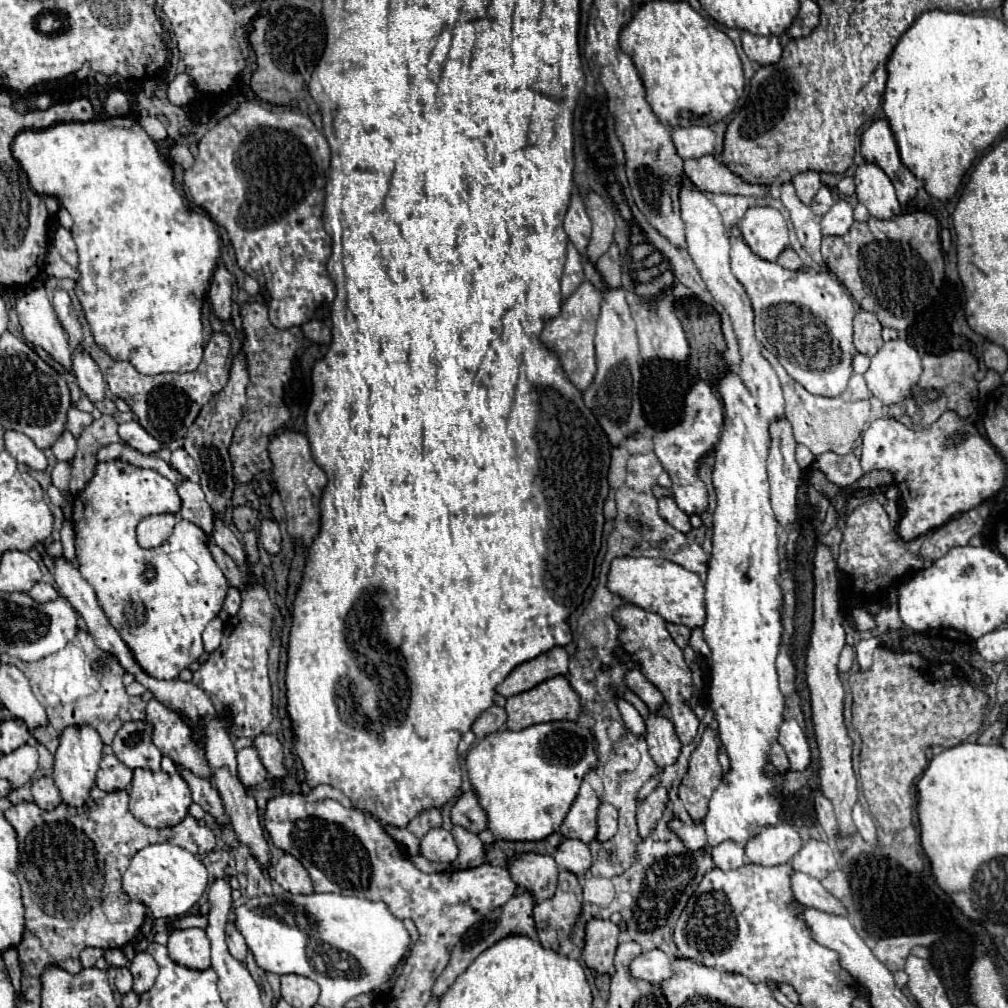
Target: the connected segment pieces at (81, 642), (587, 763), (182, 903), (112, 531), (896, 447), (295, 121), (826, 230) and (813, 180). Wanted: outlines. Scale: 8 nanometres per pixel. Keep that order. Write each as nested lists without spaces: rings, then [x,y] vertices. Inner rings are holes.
[[[79,630],[77,636],[67,642],[67,646],[39,662],[23,662],[11,656],[1,656],[1,662],[17,666],[31,682],[35,696],[47,710],[51,720],[49,726],[37,728],[33,736],[39,744],[49,746],[51,752],[59,746],[59,736],[67,726],[91,726],[99,732],[103,744],[111,744],[117,730],[125,722],[145,720],[145,702],[135,696],[127,696],[123,686],[125,668],[115,656],[95,646],[89,632]]]
[[[569,720],[533,724],[519,732],[497,730],[479,740],[465,758],[467,776],[487,814],[487,828],[501,840],[543,840],[557,832],[579,792],[583,776],[593,770],[593,764],[597,764],[597,756],[593,752],[591,730]]]
[[[149,844],[139,850],[123,874],[123,890],[131,900],[145,904],[153,918],[177,918],[203,896],[207,888],[207,868],[191,852],[171,844]]]
[[[121,460],[97,462],[95,476],[79,494],[75,494],[73,500],[75,550],[81,564],[79,572],[93,586],[101,608],[105,610],[113,628],[129,646],[135,662],[141,666],[143,672],[157,680],[175,680],[179,678],[181,670],[189,668],[195,660],[199,660],[199,656],[205,652],[201,632],[219,614],[229,588],[221,568],[215,564],[207,548],[207,534],[189,520],[177,522],[169,540],[155,550],[145,550],[137,544],[135,526],[141,522],[141,518],[163,512],[177,514],[179,510],[181,498],[173,482],[169,482],[155,470],[145,470]],[[145,566],[151,566],[155,572],[151,580],[143,578]]]
[[[945,412],[937,422],[933,422],[927,430],[915,432],[897,422],[895,418],[879,418],[863,434],[861,444],[861,468],[863,472],[871,470],[889,470],[895,476],[897,488],[901,492],[901,498],[905,502],[905,514],[901,516],[897,524],[897,532],[903,540],[919,538],[921,534],[931,532],[933,528],[939,528],[947,520],[951,520],[957,514],[963,514],[975,506],[979,506],[983,500],[997,494],[1005,484],[1005,462],[995,452],[995,448],[981,438],[981,434],[969,434],[977,432],[973,424],[969,424],[965,418],[957,416],[955,412]]]
[[[243,102],[237,106],[235,112],[231,112],[229,116],[225,116],[223,120],[219,120],[197,144],[197,156],[195,162],[189,170],[185,170],[183,174],[183,182],[189,188],[195,204],[199,204],[219,226],[223,226],[229,234],[231,246],[235,250],[235,258],[239,268],[253,276],[273,298],[271,302],[271,310],[269,310],[269,320],[277,326],[277,328],[293,328],[293,326],[301,326],[305,322],[309,322],[315,314],[315,308],[323,302],[331,302],[333,300],[333,282],[329,280],[327,274],[327,260],[329,260],[329,252],[331,252],[331,236],[325,232],[323,228],[323,200],[325,200],[325,182],[327,182],[327,172],[329,172],[329,144],[325,140],[325,136],[315,128],[315,124],[311,122],[309,116],[299,114],[299,112],[271,112],[265,110],[263,106],[255,104],[255,102]]]
[[[839,200],[833,208],[821,218],[821,228],[825,236],[841,236],[849,232],[853,224],[853,208],[847,200]]]
[[[805,170],[793,176],[793,186],[797,190],[797,196],[801,198],[803,204],[811,204],[813,196],[817,194],[817,188],[821,186],[819,182],[819,172],[813,170]]]

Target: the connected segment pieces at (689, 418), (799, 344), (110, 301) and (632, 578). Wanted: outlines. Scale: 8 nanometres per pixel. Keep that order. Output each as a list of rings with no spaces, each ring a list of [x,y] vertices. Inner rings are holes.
[[[697,380],[685,396],[681,422],[667,430],[657,430],[653,436],[655,454],[663,464],[663,468],[669,472],[673,482],[671,490],[675,502],[687,514],[701,514],[707,508],[707,490],[697,476],[697,468],[699,460],[717,444],[721,430],[723,430],[723,406],[717,394],[711,390],[711,386],[705,380]]]
[[[737,226],[729,228],[729,236],[731,236],[731,270],[751,298],[751,304],[755,310],[757,340],[765,348],[771,348],[777,354],[777,360],[783,364],[787,374],[793,380],[797,380],[805,390],[819,396],[839,396],[845,390],[849,376],[853,374],[851,360],[857,354],[851,342],[853,338],[851,322],[857,312],[857,304],[853,302],[851,294],[833,274],[821,274],[821,272],[813,274],[813,272],[801,272],[801,270],[793,272],[793,270],[781,268],[777,262],[759,258],[745,244]]]
[[[109,118],[109,120],[95,120],[95,122],[61,122],[43,130],[23,130],[21,134],[15,136],[13,140],[13,156],[15,160],[21,164],[21,168],[25,170],[31,188],[37,194],[47,194],[47,196],[55,196],[61,206],[65,206],[69,210],[69,214],[73,216],[73,240],[77,244],[77,252],[79,252],[79,278],[75,282],[75,294],[81,302],[81,308],[85,312],[85,320],[89,324],[89,330],[95,338],[95,342],[113,358],[113,360],[127,360],[133,364],[133,368],[141,374],[147,376],[157,376],[157,374],[165,374],[165,372],[193,372],[203,356],[203,325],[201,321],[202,306],[204,298],[209,289],[211,276],[217,268],[217,258],[221,254],[221,238],[217,234],[217,226],[215,222],[207,216],[207,214],[193,214],[187,210],[185,200],[181,198],[181,194],[175,190],[173,186],[173,170],[171,166],[159,156],[157,146],[153,144],[153,140],[149,140],[149,134],[133,120],[133,118]],[[17,138],[29,140],[25,142],[21,148],[17,148]]]
[[[615,558],[607,574],[607,588],[621,596],[625,602],[659,614],[673,624],[685,624],[689,628],[701,628],[705,624],[705,586],[697,574],[683,566],[661,558]]]

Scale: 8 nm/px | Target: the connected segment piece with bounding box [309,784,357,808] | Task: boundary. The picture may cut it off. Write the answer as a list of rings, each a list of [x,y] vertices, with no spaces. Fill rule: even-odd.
[[[327,784],[313,788],[313,790],[311,790],[311,794],[309,794],[309,800],[323,800],[323,798],[333,798],[333,800],[339,800],[345,808],[357,808],[357,804],[355,804],[353,800],[349,800],[349,798],[347,798],[341,790],[333,788],[333,786],[327,786]]]

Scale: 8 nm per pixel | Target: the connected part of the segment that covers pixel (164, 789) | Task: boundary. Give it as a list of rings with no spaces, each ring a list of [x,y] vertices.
[[[137,768],[133,770],[133,782],[129,788],[129,808],[131,814],[141,820],[145,826],[151,828],[165,828],[179,824],[187,814],[189,814],[189,804],[191,804],[191,790],[187,782],[181,778],[181,774],[167,774],[167,772],[151,772]]]

